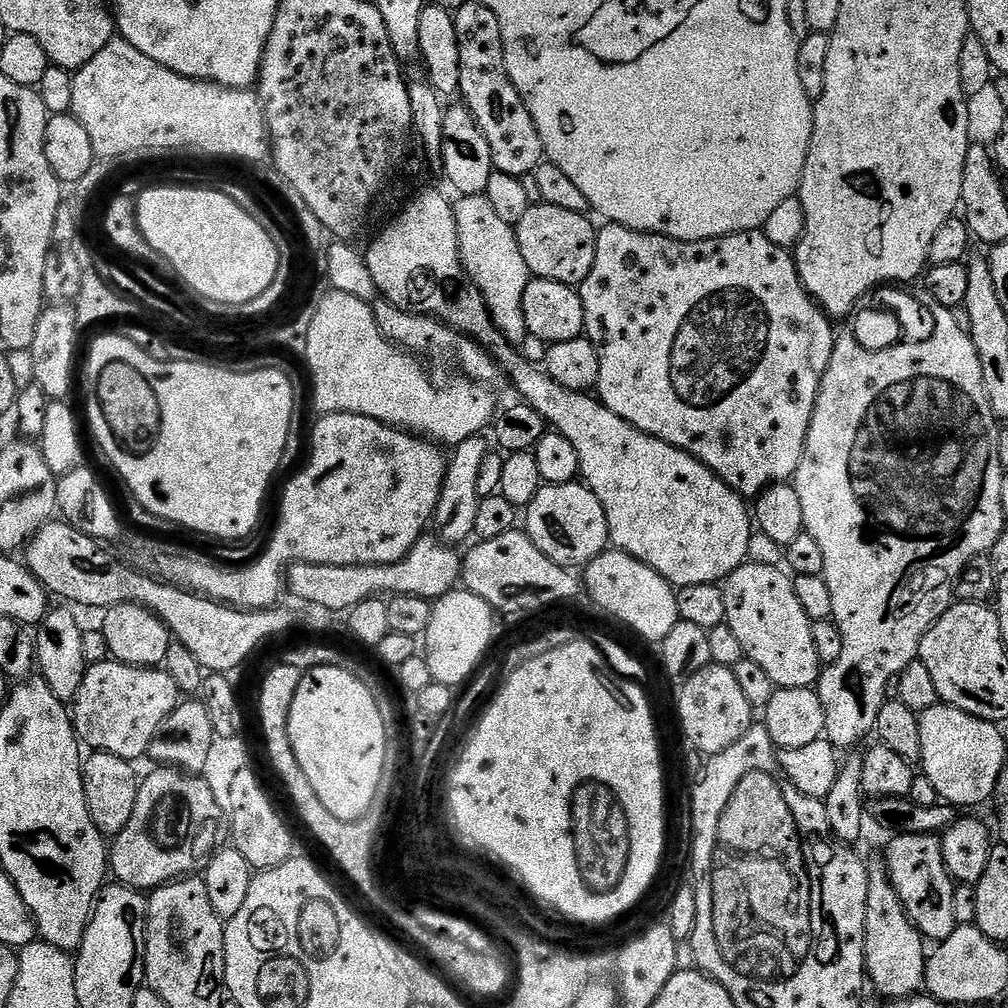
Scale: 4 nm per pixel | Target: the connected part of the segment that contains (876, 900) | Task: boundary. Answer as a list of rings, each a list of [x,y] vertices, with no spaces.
[[[883,859],[867,861],[868,885],[866,886],[866,926],[864,927],[864,970],[867,983],[884,996],[885,1001],[900,1000],[903,996],[917,995],[925,987],[924,968],[926,952],[924,954],[925,937],[912,924],[912,919],[902,906],[902,898],[898,898],[898,890],[894,890],[892,880],[888,876],[888,865]]]

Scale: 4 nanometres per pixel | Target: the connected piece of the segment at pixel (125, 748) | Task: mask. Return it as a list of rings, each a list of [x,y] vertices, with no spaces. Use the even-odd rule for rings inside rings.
[[[107,663],[94,664],[84,673],[82,686],[70,708],[76,739],[81,745],[88,747],[89,744],[89,749],[109,752],[123,760],[136,762],[139,756],[148,756],[148,747],[154,734],[158,734],[162,722],[172,712],[178,689],[163,670],[157,671],[157,676],[136,676],[132,684],[124,685],[123,678],[116,676],[112,684],[104,685],[100,676],[107,674],[108,667]],[[148,687],[156,691],[157,700],[140,700],[144,696],[144,688]]]

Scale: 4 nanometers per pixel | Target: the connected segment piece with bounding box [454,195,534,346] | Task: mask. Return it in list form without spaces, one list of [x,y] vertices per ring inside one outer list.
[[[483,195],[460,196],[455,201],[454,226],[458,226],[460,261],[468,271],[468,279],[478,286],[496,329],[509,344],[519,346],[529,339],[526,314],[522,314],[522,294],[526,294],[526,286],[534,277],[526,266],[526,258],[522,258],[515,227],[502,222]]]

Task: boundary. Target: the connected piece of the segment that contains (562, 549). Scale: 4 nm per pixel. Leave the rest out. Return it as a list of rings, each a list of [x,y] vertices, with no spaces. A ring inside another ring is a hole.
[[[583,482],[541,486],[523,513],[522,524],[534,546],[538,546],[546,558],[569,570],[586,566],[595,556],[603,554],[610,544],[606,510]]]

